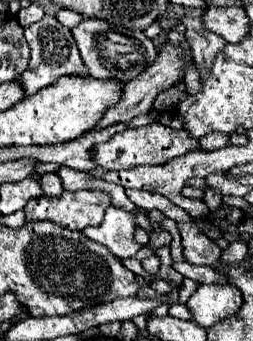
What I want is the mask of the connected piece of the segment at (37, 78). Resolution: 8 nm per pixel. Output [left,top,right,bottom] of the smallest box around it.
[21,16,87,96]

